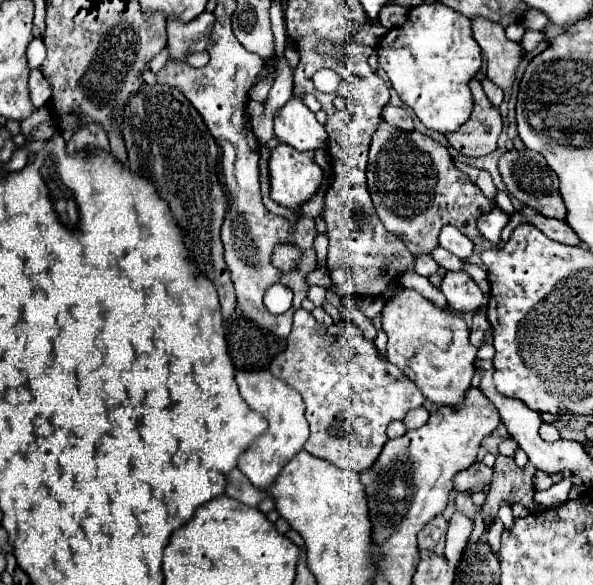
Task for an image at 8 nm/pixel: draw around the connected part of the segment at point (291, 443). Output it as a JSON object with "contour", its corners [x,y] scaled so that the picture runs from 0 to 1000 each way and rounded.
{"contour":[[[444,631],[444,634],[400,634],[396,648],[403,658],[403,672],[417,685],[417,692],[423,699],[437,703],[454,723],[450,737],[433,754],[427,754],[423,768],[417,768],[406,778],[406,788],[400,791],[400,798],[420,815],[420,822],[430,832],[447,836],[467,819],[477,795],[497,774],[504,774],[511,768],[511,761],[521,747],[521,726],[511,709],[514,692],[511,692],[508,675],[497,665],[481,658],[481,651],[474,651],[470,644],[460,644],[450,631]]]}

